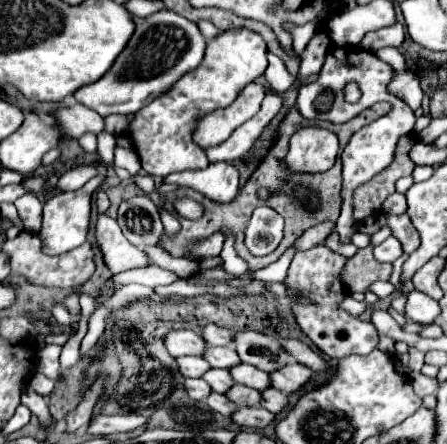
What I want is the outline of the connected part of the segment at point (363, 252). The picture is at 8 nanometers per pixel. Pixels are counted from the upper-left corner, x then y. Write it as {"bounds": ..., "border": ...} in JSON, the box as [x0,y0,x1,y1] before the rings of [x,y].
{"bounds":[343,247,391,291],"border":[[[365,247],[359,249],[355,257],[351,257],[345,265],[343,281],[349,291],[363,291],[373,283],[373,281],[389,281],[391,277],[391,265],[381,263],[373,257],[373,249]]]}

